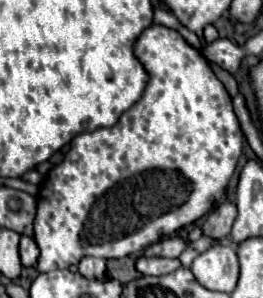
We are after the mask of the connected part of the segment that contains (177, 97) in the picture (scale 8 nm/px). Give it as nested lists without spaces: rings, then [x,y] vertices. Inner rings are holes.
[[[158,24],[140,34],[134,54],[150,74],[142,98],[120,116],[116,126],[76,136],[64,162],[52,168],[44,188],[40,186],[34,220],[34,240],[40,248],[36,268],[40,272],[68,268],[86,256],[124,258],[148,248],[202,218],[222,198],[236,170],[242,152],[242,130],[232,110],[232,98],[204,54],[192,48],[176,30]]]

